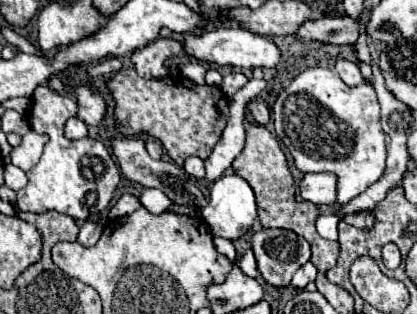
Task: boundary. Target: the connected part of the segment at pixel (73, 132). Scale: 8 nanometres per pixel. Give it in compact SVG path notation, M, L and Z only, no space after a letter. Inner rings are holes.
M70 118L64 124L64 136L68 140L80 140L80 138L86 136L86 132L88 132L88 126L82 120L78 120L78 118Z

